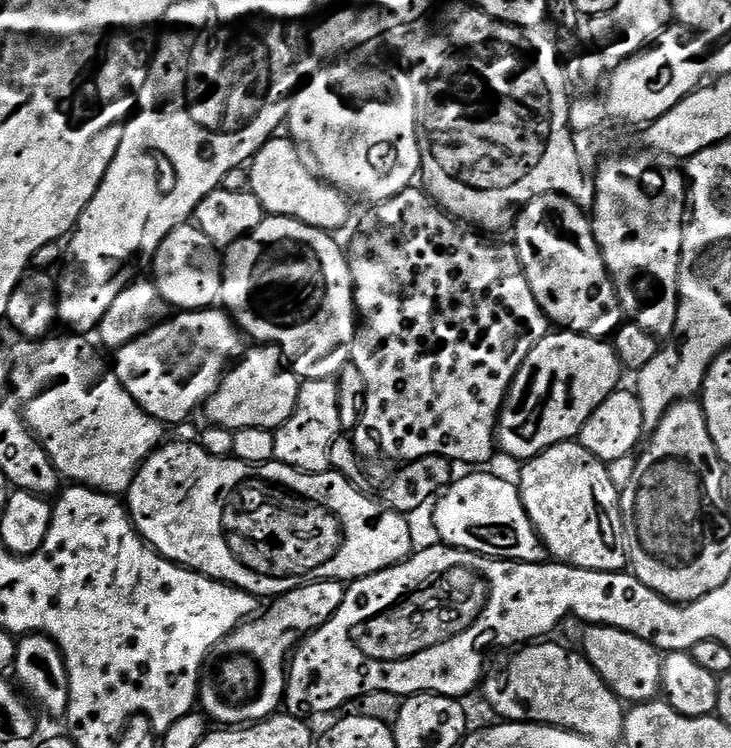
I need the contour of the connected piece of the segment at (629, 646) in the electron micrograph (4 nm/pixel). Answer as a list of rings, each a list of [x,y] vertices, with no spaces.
[[[593,624],[583,630],[585,632],[582,655],[592,663],[596,673],[603,678],[606,686],[610,686],[614,695],[620,697],[621,701],[635,706],[646,704],[661,695],[660,683],[664,662],[661,653],[653,644],[626,630],[618,630],[605,624]]]

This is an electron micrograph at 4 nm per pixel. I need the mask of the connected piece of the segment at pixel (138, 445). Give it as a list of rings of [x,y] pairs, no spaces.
[[[80,334],[63,335],[38,341],[20,338],[16,345],[11,345],[11,391],[25,422],[65,481],[95,488],[97,492],[106,492],[109,496],[123,497],[149,454],[165,443],[165,425],[146,414],[138,402],[126,394],[126,386],[118,382],[115,371],[109,365],[108,368],[104,365],[103,358],[96,353],[97,345],[88,341],[91,339]]]

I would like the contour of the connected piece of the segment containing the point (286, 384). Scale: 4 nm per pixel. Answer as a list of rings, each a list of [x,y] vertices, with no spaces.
[[[252,346],[224,373],[214,394],[203,405],[202,413],[209,425],[237,432],[243,428],[280,428],[296,409],[300,385],[299,376],[286,366],[280,349],[275,346]]]

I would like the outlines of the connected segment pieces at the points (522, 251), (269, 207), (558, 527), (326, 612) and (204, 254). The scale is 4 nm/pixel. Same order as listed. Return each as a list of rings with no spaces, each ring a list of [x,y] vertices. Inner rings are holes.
[[[546,194],[542,198],[534,198],[520,209],[514,225],[515,232],[514,247],[520,255],[530,290],[534,290],[534,298],[543,312],[548,313],[549,321],[557,329],[566,332],[597,338],[611,337],[625,319],[624,309],[620,306],[612,275],[608,273],[596,236],[592,232],[589,213],[565,196]]]
[[[275,136],[269,139],[250,161],[250,191],[258,202],[262,202],[269,216],[294,218],[306,226],[321,228],[323,232],[339,233],[339,228],[346,227],[352,216],[349,197],[318,177],[309,165],[304,164],[298,151],[299,145],[291,137]]]
[[[567,440],[539,452],[523,465],[518,479],[520,497],[526,514],[536,528],[547,555],[561,564],[599,572],[622,572],[629,567],[628,549],[624,543],[624,519],[620,509],[621,489],[614,486],[608,464],[599,460],[576,440]]]
[[[319,580],[316,584],[303,584],[301,588],[277,596],[264,613],[249,618],[235,628],[226,638],[222,638],[212,650],[206,664],[206,671],[200,678],[199,707],[209,721],[220,726],[247,726],[259,720],[267,720],[286,700],[286,665],[300,641],[320,629],[342,606],[346,588],[338,580]]]
[[[185,222],[165,238],[150,261],[151,275],[164,301],[176,310],[211,308],[222,290],[222,252],[195,223]]]

